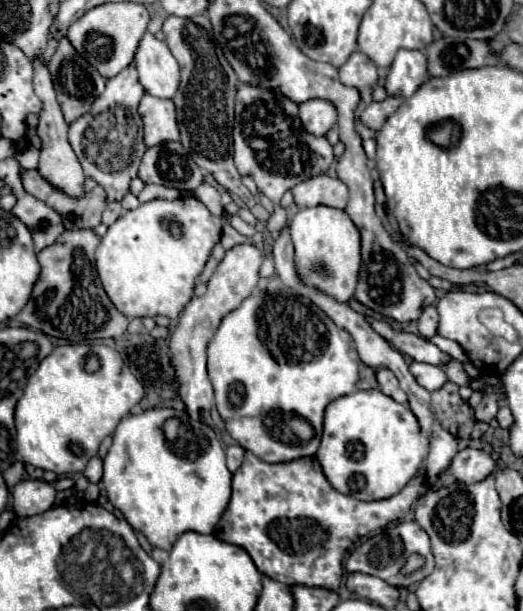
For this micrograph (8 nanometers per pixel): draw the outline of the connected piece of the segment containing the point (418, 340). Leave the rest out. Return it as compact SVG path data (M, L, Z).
M368 319L368 323L382 335L386 337L400 353L404 355L410 355L412 359L416 361L422 361L422 363L430 363L430 365L436 365L436 367L444 367L450 357L440 351L436 345L432 345L428 339L424 337L418 337L418 335L412 335L412 333L398 333L394 329L390 329L388 323L384 321L376 321L376 319Z

